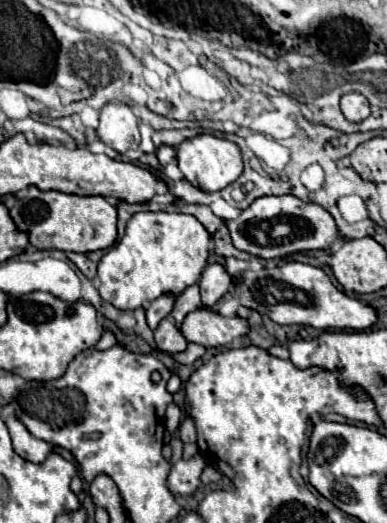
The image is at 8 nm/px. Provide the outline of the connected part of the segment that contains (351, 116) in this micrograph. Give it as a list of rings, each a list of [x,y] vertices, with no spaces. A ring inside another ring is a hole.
[[[345,93],[341,97],[341,111],[349,121],[363,121],[365,117],[369,117],[371,109],[369,109],[369,101],[365,95],[361,93]]]

